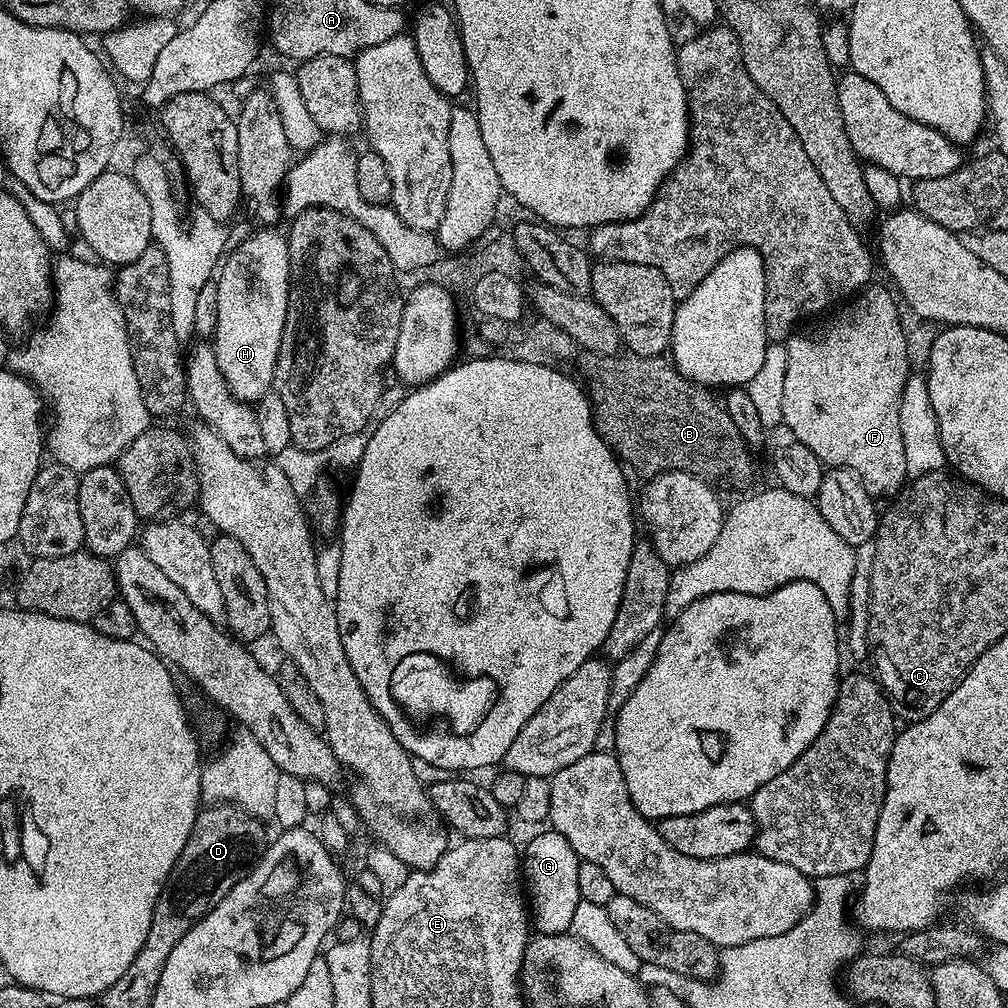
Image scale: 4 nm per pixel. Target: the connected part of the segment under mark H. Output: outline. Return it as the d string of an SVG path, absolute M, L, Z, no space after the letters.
M268 226L258 231L261 232L246 237L227 253L215 281L218 326L214 347L218 368L222 370L222 378L226 378L226 386L245 402L261 400L273 387L274 366L278 362L288 309L290 254L287 239Z

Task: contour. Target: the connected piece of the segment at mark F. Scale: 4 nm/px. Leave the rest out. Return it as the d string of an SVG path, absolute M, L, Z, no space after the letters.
M869 286L851 302L845 303L841 307L845 308L833 320L826 321L820 332L808 332L805 336L793 334L786 341L788 357L783 383L783 427L792 431L791 439L795 443L814 450L825 466L853 472L873 498L895 497L909 479L906 450L902 450L902 426L898 422L898 406L910 371L908 336L900 321L901 305L889 292Z

